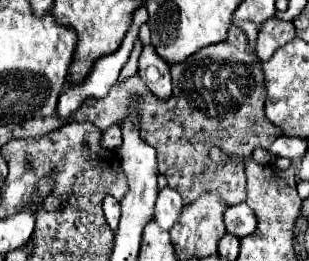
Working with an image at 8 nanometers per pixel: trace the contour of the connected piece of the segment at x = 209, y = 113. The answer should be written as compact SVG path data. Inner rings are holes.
M232 25L226 41L208 45L186 61L172 65L172 81L172 95L158 99L146 89L138 75L132 75L114 83L106 97L90 97L90 101L84 101L82 109L78 109L70 121L90 121L100 131L106 131L110 125L122 125L128 117L130 95L138 95L140 137L156 149L160 173L168 179L170 187L178 189L184 203L198 199L204 191L222 195L228 205L242 203L246 199L246 159L256 147L266 149L282 135L264 119L266 89L262 67L250 53L246 33ZM214 147L228 153L228 159L222 163L212 161L208 153Z

